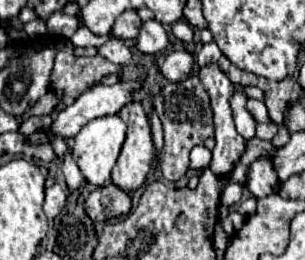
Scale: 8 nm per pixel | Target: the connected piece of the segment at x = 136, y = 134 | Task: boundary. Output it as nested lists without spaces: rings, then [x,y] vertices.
[[[140,102],[126,104],[118,116],[126,122],[128,132],[122,144],[120,158],[112,170],[112,182],[124,192],[136,190],[144,184],[150,164],[154,160],[154,144],[150,134],[150,122]]]

